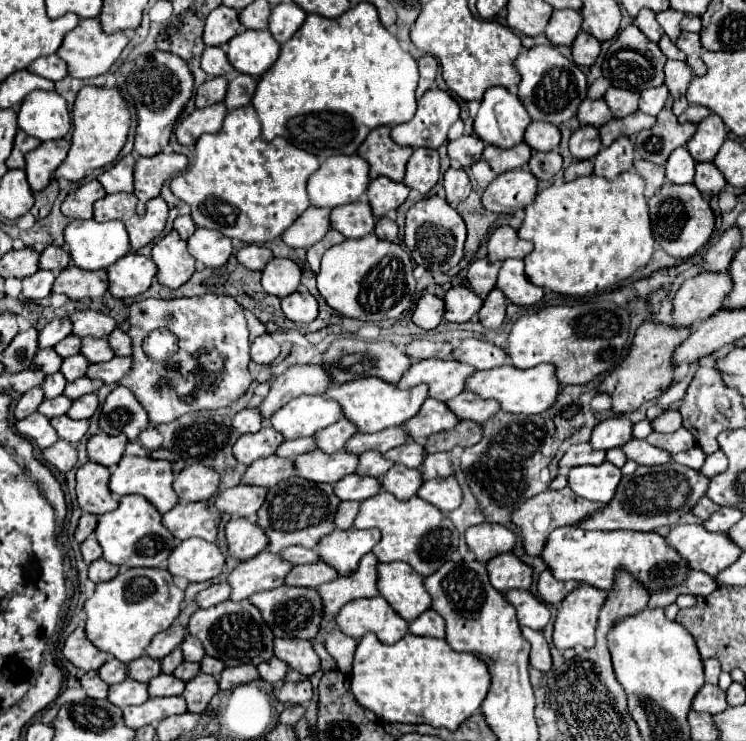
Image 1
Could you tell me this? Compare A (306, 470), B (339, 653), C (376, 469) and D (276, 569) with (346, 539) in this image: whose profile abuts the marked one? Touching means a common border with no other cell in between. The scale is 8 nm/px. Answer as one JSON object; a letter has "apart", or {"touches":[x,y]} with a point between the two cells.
{"A":"apart","B":"apart","C":"apart","D":"apart"}

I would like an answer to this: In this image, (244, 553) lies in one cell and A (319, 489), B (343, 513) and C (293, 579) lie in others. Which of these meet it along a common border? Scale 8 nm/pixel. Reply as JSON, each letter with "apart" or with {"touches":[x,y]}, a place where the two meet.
{"A":{"touches":[263,532]},"B":"apart","C":"apart"}

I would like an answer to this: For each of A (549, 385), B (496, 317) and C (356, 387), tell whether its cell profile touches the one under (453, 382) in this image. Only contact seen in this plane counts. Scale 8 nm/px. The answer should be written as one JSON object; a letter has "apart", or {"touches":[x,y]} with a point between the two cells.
{"A":{"touches":[465,380]},"B":"apart","C":{"touches":[413,386]}}

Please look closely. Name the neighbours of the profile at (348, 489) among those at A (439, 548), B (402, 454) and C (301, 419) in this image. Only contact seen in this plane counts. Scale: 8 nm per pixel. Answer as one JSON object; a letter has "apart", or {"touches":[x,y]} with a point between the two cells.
{"A":{"touches":[371,496]},"B":"apart","C":"apart"}

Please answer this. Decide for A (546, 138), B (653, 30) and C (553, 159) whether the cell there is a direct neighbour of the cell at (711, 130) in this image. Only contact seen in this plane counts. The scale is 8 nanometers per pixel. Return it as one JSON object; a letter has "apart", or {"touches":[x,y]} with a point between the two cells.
{"A":"apart","B":"apart","C":"apart"}

